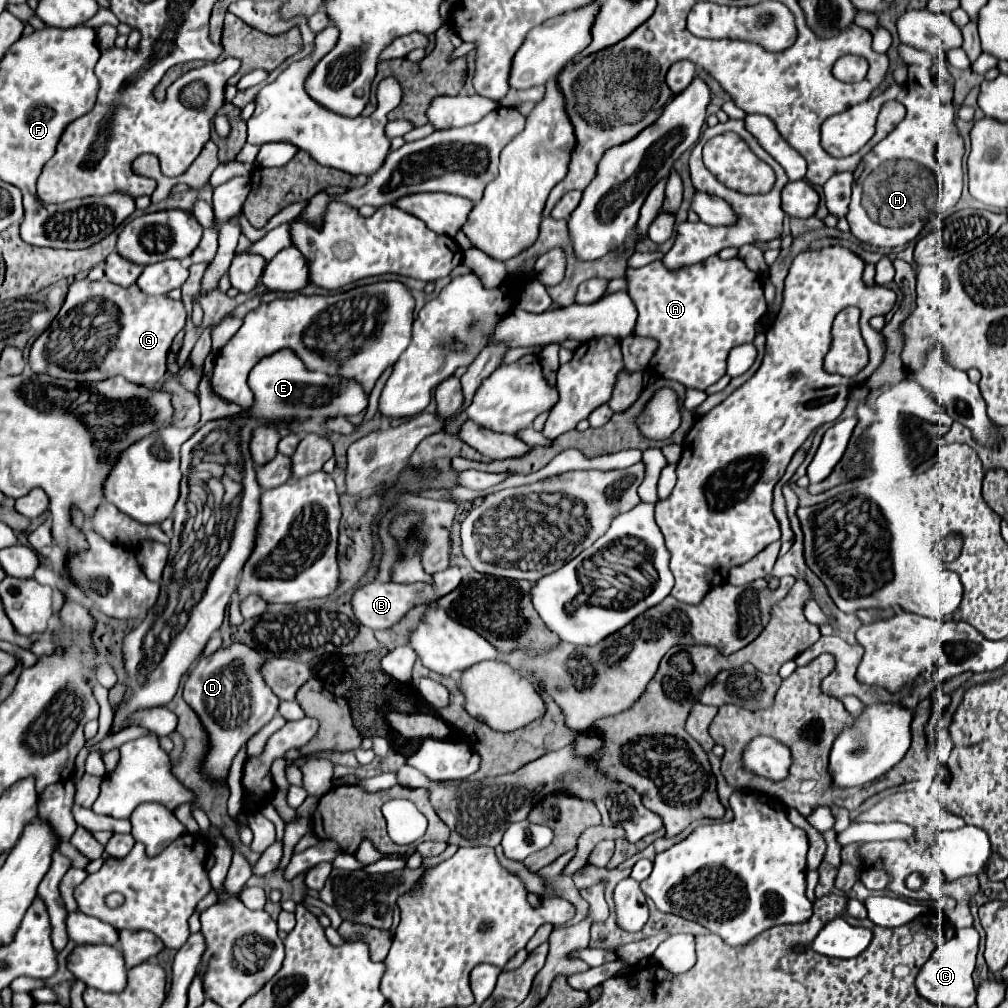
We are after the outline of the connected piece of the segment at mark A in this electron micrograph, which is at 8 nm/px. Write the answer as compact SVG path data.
M713 255L703 263L679 267L679 271L667 271L663 261L653 261L641 269L629 269L625 275L629 279L627 291L631 291L629 295L639 311L633 335L651 337L659 343L651 359L651 369L655 369L660 377L681 381L689 389L703 391L719 381L725 375L725 359L731 347L751 343L755 339L755 323L767 313L767 301L763 297L763 285L759 275L749 271L739 259L723 261Z

